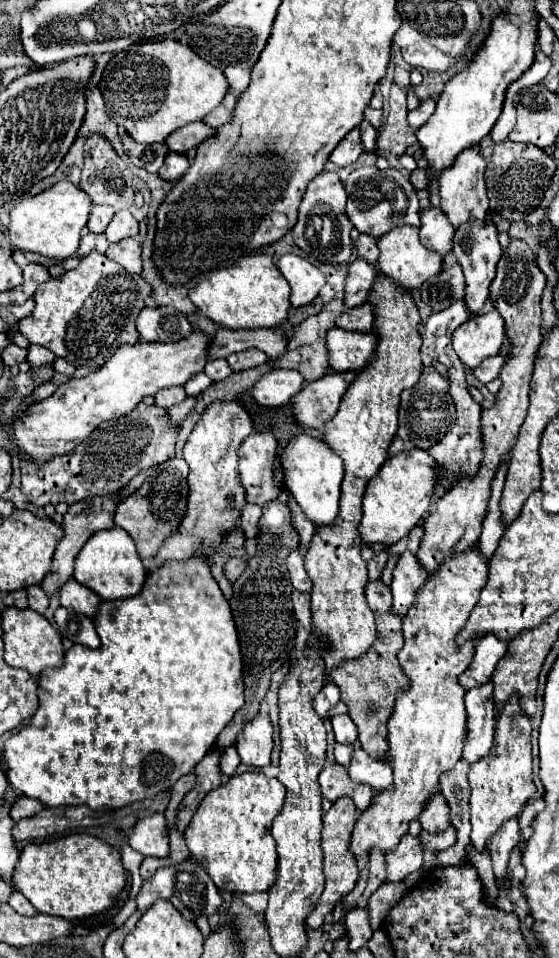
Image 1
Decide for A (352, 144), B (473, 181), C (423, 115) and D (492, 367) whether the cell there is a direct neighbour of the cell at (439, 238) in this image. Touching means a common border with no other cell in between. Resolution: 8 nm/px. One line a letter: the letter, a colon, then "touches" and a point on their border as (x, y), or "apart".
A: apart
B: touches (446, 216)
C: apart
D: apart

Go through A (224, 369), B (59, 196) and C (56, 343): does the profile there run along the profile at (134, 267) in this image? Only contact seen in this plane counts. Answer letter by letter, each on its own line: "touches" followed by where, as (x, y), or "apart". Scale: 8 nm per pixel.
A: apart
B: apart
C: touches (120, 265)

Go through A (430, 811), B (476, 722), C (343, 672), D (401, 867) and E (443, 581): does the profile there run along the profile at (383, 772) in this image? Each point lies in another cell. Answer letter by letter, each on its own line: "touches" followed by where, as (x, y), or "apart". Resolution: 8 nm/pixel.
A: apart
B: apart
C: touches (369, 753)
D: apart
E: touches (392, 776)

